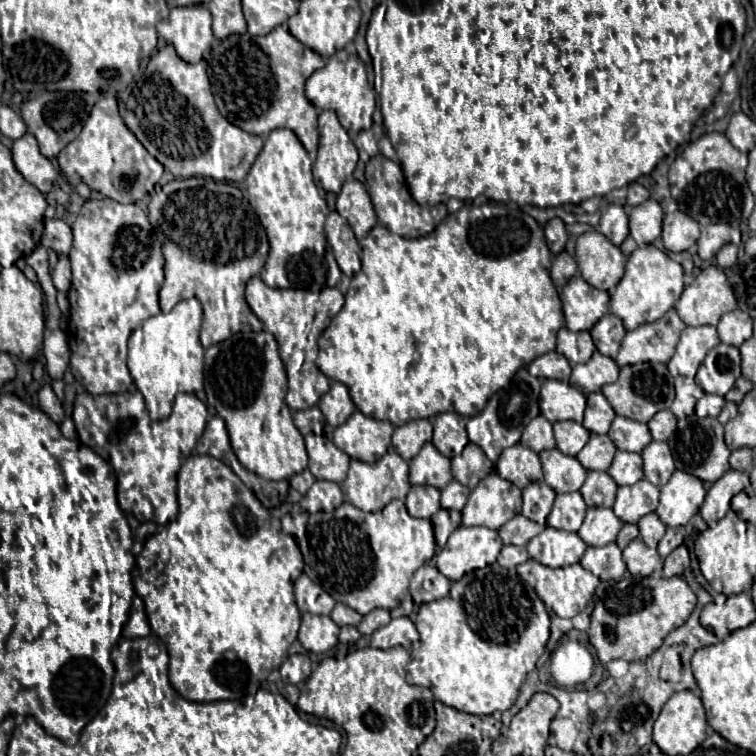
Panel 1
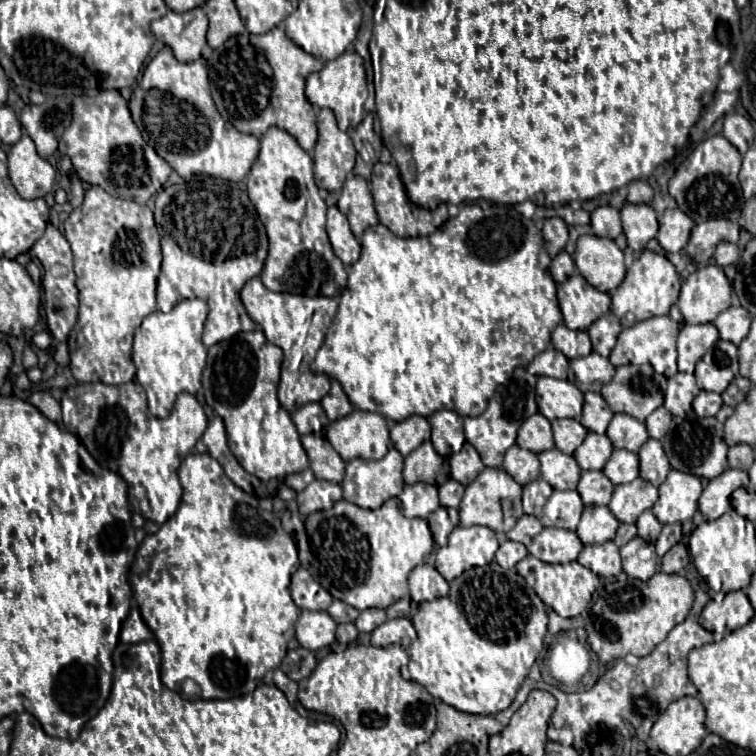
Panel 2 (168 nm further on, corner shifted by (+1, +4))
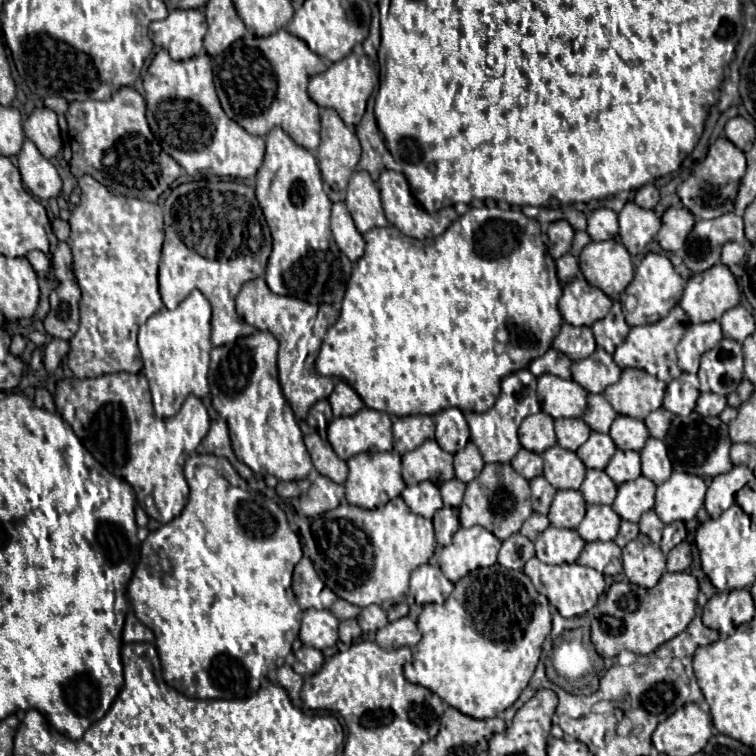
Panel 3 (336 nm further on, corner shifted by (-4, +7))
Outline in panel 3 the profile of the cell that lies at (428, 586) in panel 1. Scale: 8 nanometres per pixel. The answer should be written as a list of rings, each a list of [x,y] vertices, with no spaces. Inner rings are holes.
[[[424,564],[412,572],[410,592],[416,598],[416,604],[442,604],[454,590],[454,584],[442,574],[436,564]]]

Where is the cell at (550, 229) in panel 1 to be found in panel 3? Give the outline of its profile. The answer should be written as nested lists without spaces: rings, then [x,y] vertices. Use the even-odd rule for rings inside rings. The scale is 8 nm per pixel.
[[[558,220],[558,222],[552,222],[548,226],[548,252],[550,256],[556,260],[564,254],[570,252],[570,246],[572,246],[572,238],[574,238],[574,228],[566,222],[566,220]]]

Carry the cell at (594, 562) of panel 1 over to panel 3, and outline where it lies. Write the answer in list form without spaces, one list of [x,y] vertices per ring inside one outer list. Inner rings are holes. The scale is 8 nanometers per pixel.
[[[590,542],[578,556],[582,566],[590,566],[606,576],[622,572],[622,552],[614,542]]]

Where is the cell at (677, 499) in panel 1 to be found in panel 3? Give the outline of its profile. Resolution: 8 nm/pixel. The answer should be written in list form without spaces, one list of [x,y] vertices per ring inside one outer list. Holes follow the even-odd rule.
[[[674,472],[664,484],[658,486],[654,512],[660,516],[664,524],[682,520],[694,520],[696,512],[704,504],[706,484],[700,476]]]

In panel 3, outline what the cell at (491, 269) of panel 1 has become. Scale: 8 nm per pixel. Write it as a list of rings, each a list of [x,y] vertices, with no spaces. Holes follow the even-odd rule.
[[[472,206],[464,216],[460,216],[444,234],[432,238],[432,240],[416,240],[400,234],[398,228],[392,224],[384,228],[372,228],[364,234],[366,250],[360,260],[354,262],[352,276],[348,280],[348,288],[344,294],[340,318],[334,326],[328,328],[320,354],[316,358],[316,372],[322,376],[340,378],[346,384],[350,384],[358,396],[364,400],[364,404],[372,410],[382,410],[394,416],[410,416],[410,414],[436,414],[444,408],[456,406],[466,412],[486,412],[492,408],[500,394],[500,382],[502,378],[510,376],[512,372],[518,372],[522,368],[528,368],[528,364],[540,356],[552,346],[554,336],[560,332],[562,316],[558,312],[558,298],[562,296],[560,280],[556,276],[556,264],[552,256],[548,254],[544,234],[540,230],[538,220],[526,218],[520,208],[500,208],[500,206]]]

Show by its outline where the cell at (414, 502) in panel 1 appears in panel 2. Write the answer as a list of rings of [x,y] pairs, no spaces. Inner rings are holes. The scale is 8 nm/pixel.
[[[415,483],[415,485],[405,485],[403,493],[399,495],[403,515],[405,517],[427,517],[431,511],[439,507],[439,495],[435,485],[427,483]]]

